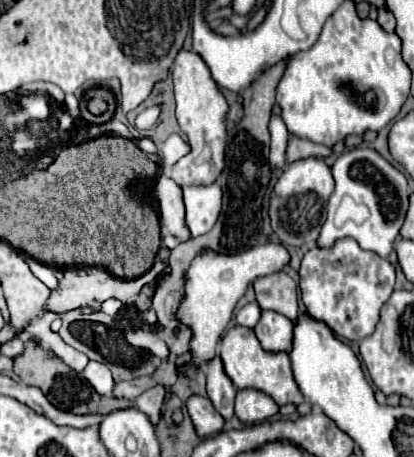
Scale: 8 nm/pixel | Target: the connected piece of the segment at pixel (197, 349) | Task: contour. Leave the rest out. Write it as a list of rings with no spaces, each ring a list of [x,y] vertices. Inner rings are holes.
[[[263,244],[255,246],[249,252],[241,254],[217,254],[213,250],[201,250],[193,258],[191,266],[185,272],[185,284],[183,284],[183,296],[177,306],[177,320],[191,328],[191,366],[201,368],[205,362],[213,360],[217,354],[217,342],[221,340],[223,330],[227,328],[233,310],[239,302],[239,298],[245,294],[247,286],[261,276],[279,272],[285,264],[289,264],[289,252],[281,244]]]

